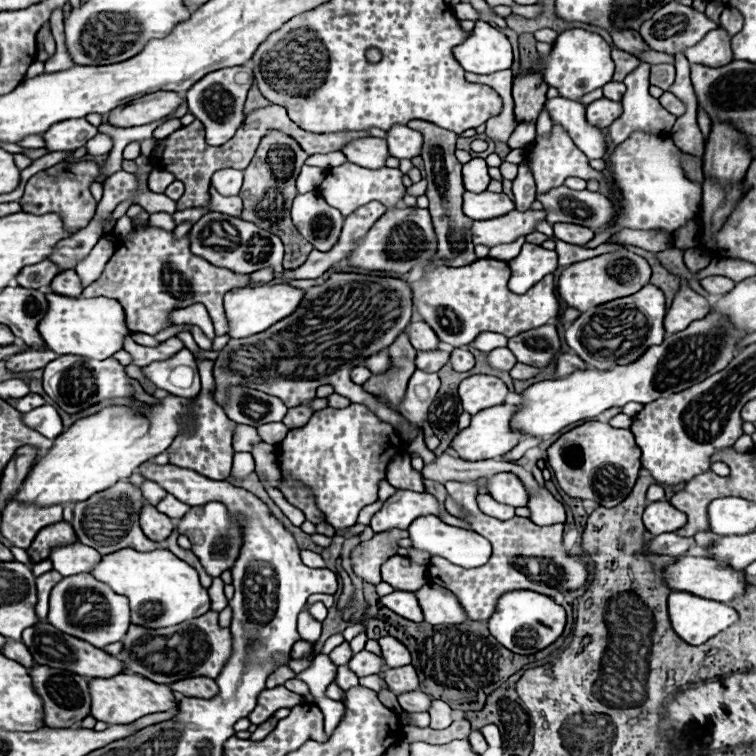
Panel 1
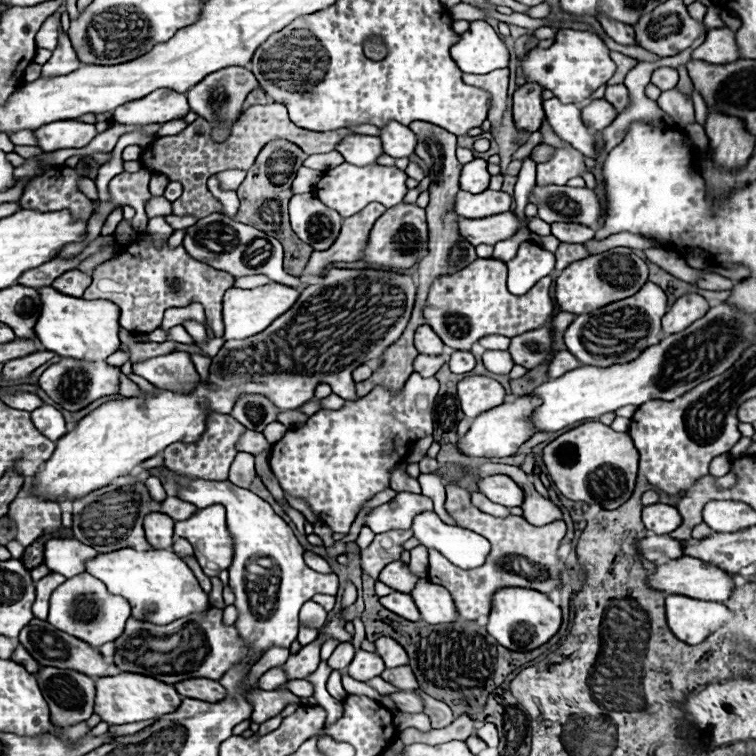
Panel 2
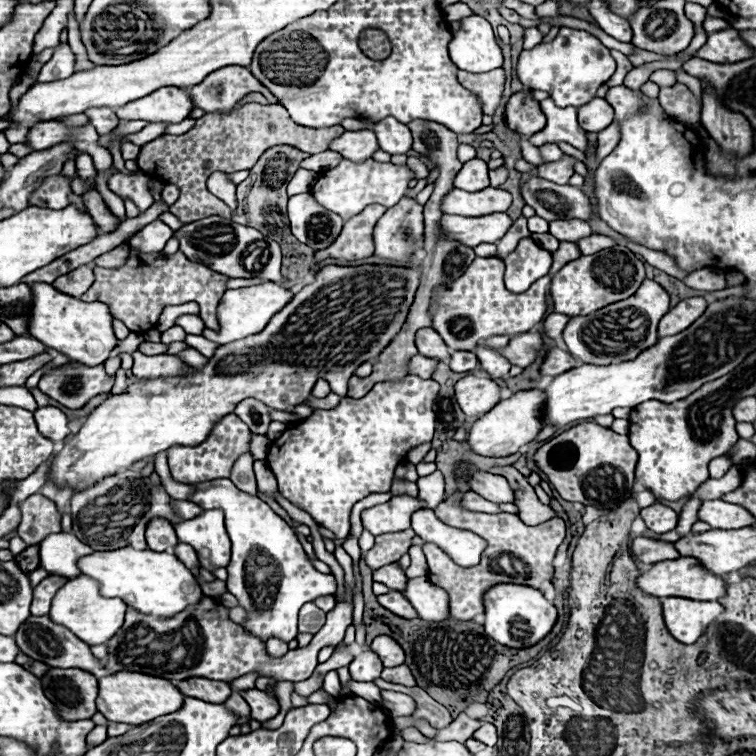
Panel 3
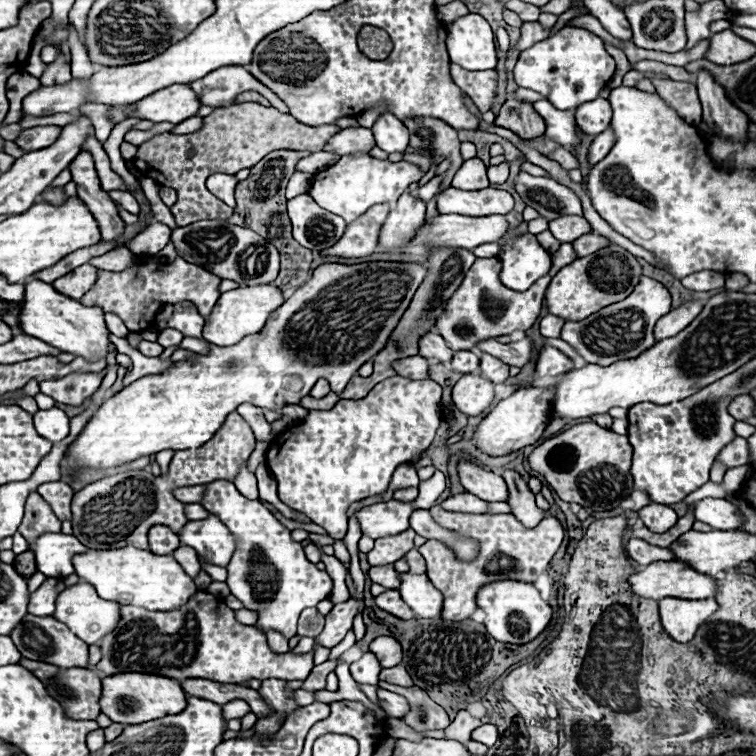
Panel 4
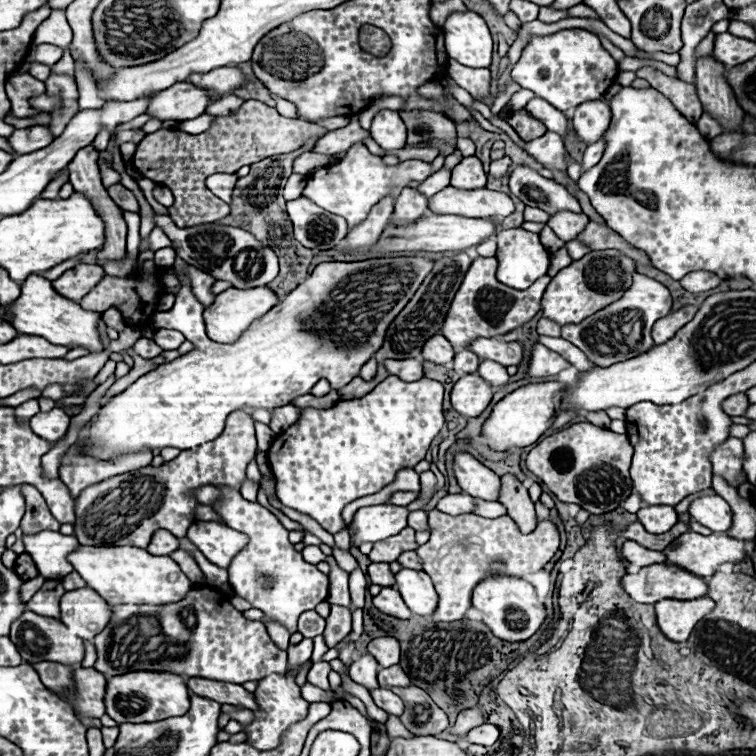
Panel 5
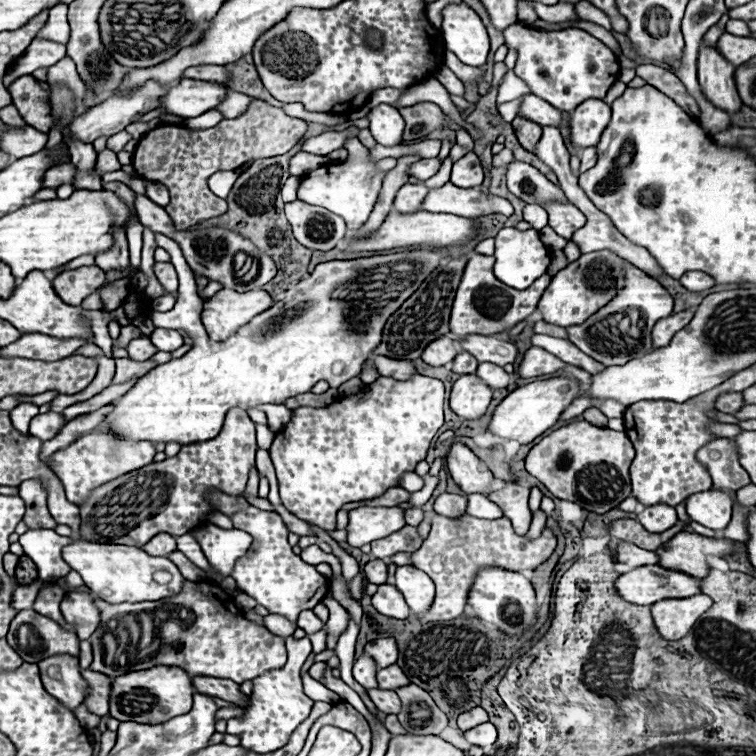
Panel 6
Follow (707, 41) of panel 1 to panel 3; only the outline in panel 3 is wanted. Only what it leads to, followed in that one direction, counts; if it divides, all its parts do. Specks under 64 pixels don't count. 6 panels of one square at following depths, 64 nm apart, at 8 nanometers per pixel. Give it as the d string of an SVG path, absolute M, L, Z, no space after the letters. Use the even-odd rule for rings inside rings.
M726 28L720 32L710 34L708 42L698 50L698 58L716 62L716 64L734 64L752 58L752 46L748 46L740 36L738 30Z

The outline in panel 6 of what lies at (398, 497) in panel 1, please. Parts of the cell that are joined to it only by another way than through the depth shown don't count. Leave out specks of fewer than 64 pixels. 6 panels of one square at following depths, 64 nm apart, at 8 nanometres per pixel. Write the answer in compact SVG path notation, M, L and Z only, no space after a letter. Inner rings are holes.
M356 508L348 512L346 540L350 546L360 548L374 540L386 538L404 528L404 510L394 508Z

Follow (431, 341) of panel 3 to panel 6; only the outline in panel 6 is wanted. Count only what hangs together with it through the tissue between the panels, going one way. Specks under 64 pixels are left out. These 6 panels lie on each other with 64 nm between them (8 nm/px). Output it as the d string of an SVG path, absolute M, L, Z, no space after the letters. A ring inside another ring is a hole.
M446 336L446 338L438 338L436 342L428 344L428 348L422 354L422 360L430 366L440 368L440 366L448 366L456 356L458 356L458 350L454 346L454 340Z

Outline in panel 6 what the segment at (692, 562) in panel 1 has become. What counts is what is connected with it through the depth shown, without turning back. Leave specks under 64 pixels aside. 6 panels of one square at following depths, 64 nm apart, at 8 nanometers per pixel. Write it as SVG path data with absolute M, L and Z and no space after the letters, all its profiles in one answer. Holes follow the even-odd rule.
M658 564L638 566L614 582L618 594L636 606L652 606L664 598L688 598L700 594L698 582L682 572L666 570Z

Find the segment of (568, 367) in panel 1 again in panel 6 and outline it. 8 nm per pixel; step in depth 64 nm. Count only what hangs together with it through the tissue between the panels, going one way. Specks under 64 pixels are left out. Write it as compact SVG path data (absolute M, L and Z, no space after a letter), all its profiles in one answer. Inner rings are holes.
M532 346L530 350L526 350L520 366L518 366L518 376L520 378L532 378L532 376L542 376L542 374L552 374L552 372L558 372L562 370L566 364L556 358L554 354L538 348L538 346Z

